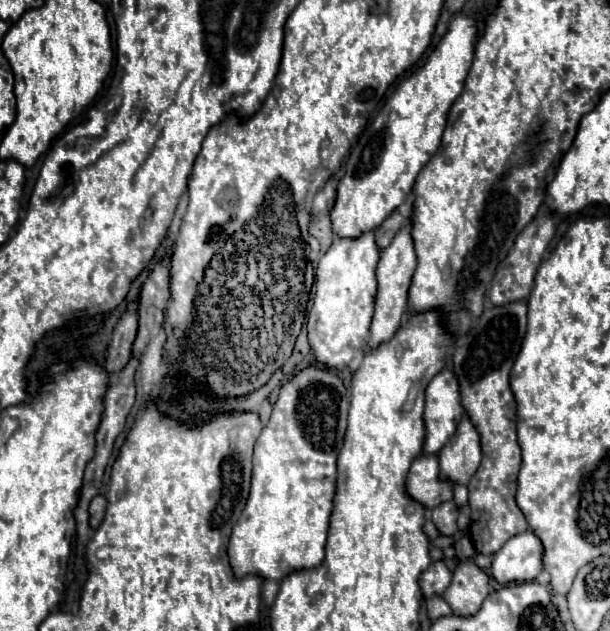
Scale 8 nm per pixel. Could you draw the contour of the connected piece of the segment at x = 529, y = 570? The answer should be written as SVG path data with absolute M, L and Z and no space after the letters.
M531 529L511 537L495 555L491 575L497 583L527 583L541 573L541 541Z

